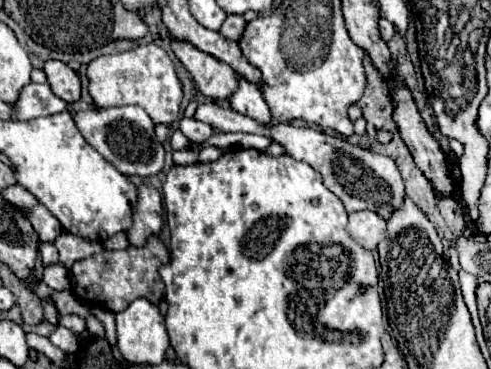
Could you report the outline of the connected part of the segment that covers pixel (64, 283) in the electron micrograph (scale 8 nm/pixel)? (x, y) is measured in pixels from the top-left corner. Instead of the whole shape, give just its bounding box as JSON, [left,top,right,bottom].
[43,265,71,291]

